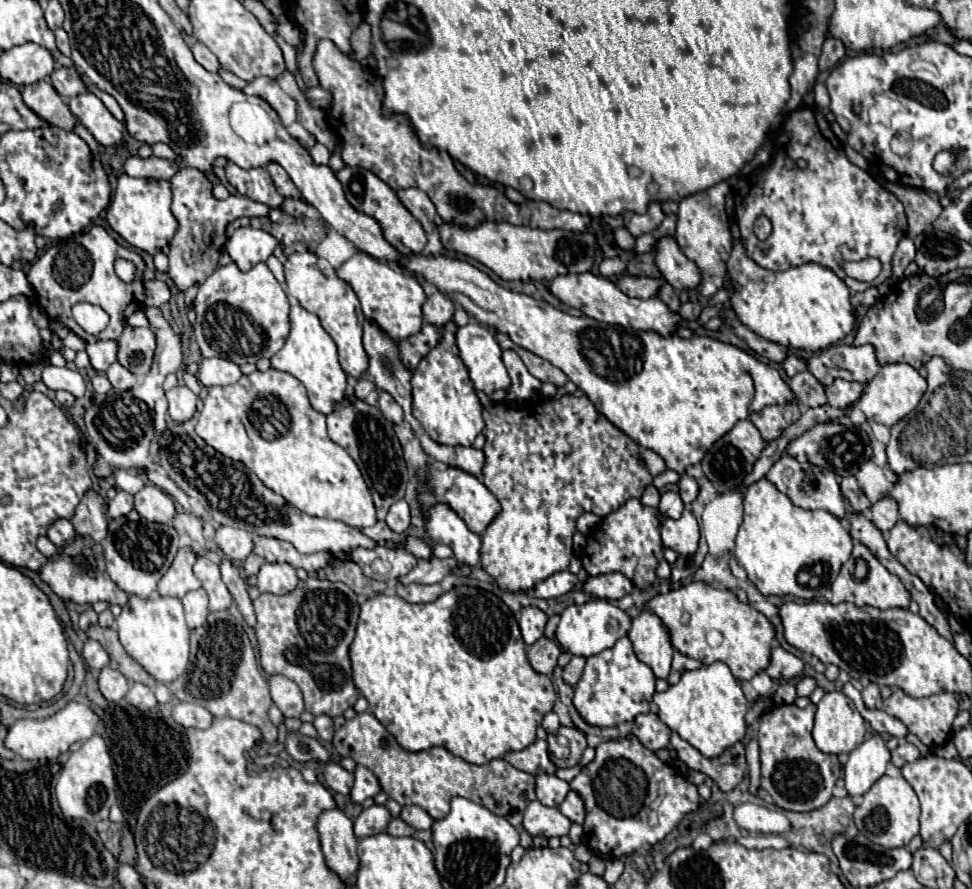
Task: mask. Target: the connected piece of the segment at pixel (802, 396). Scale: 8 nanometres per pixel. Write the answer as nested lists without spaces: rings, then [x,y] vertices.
[[[801,371],[797,373],[789,387],[793,389],[793,393],[797,395],[797,401],[801,407],[817,407],[817,405],[825,405],[825,391],[823,385],[809,373],[809,371]]]

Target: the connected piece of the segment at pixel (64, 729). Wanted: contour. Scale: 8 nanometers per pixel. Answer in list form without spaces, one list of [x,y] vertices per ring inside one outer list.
[[[71,701],[65,709],[57,711],[55,715],[37,721],[37,719],[19,719],[13,727],[9,727],[9,735],[5,739],[5,745],[21,755],[23,759],[57,759],[61,753],[69,749],[71,743],[85,741],[95,733],[99,717],[95,711],[79,701]]]

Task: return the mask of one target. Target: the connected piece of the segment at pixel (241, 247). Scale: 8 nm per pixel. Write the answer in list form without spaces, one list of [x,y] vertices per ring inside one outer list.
[[[239,227],[231,235],[225,249],[241,271],[249,271],[257,263],[267,261],[275,245],[277,245],[277,239],[267,231],[255,229],[255,227]]]

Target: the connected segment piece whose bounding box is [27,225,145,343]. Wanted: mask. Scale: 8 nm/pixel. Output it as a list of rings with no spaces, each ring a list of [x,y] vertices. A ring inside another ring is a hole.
[[[93,225],[91,229],[77,233],[65,241],[59,241],[57,245],[49,247],[41,257],[37,257],[37,261],[31,265],[29,271],[29,281],[35,289],[37,295],[37,303],[39,307],[51,317],[51,319],[59,319],[65,327],[69,327],[73,333],[77,333],[81,339],[85,339],[87,343],[95,341],[95,337],[87,335],[75,321],[71,315],[71,307],[73,303],[85,301],[91,305],[99,305],[107,315],[109,315],[109,325],[105,327],[105,331],[99,333],[99,339],[117,339],[123,333],[123,327],[127,325],[127,319],[143,307],[145,301],[145,289],[141,283],[145,271],[145,261],[143,257],[129,247],[119,245],[103,227]],[[117,257],[129,259],[137,265],[137,279],[133,283],[123,283],[113,269],[113,263]]]

